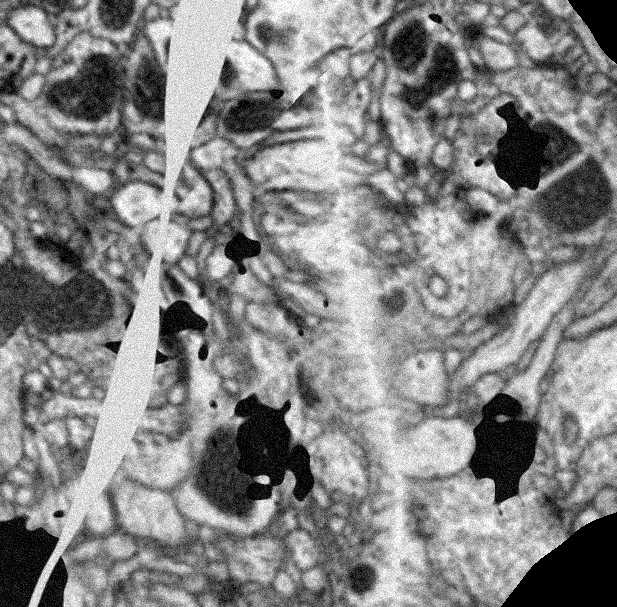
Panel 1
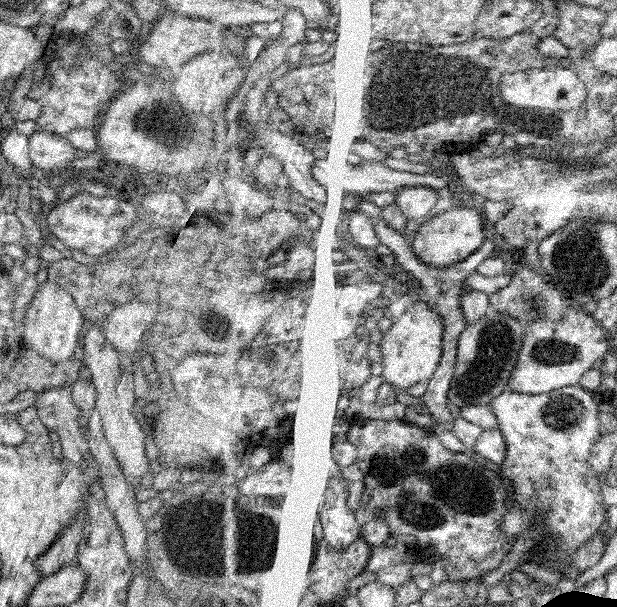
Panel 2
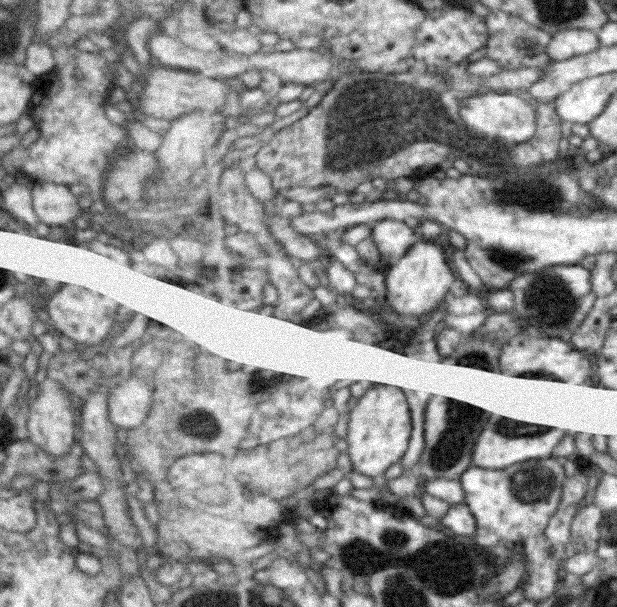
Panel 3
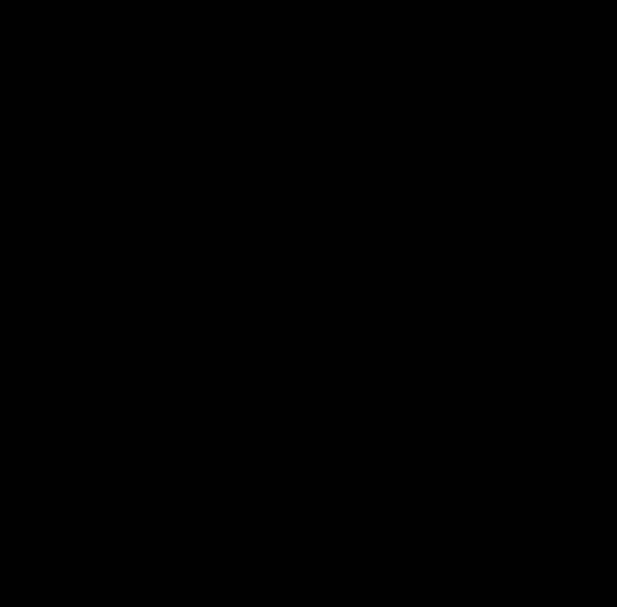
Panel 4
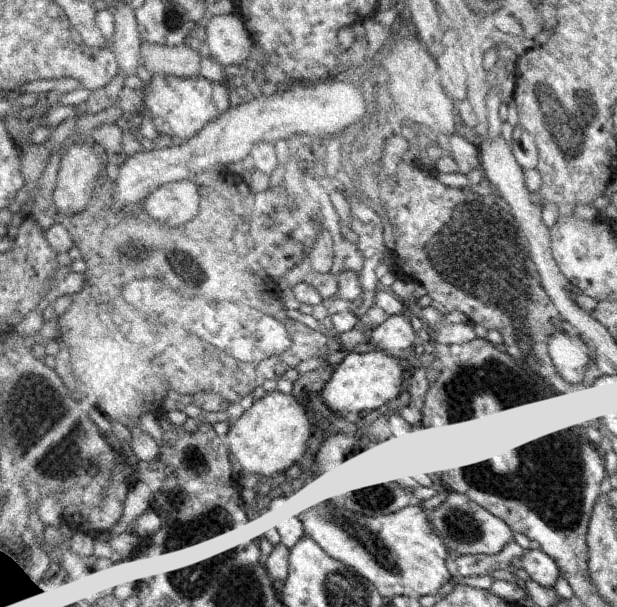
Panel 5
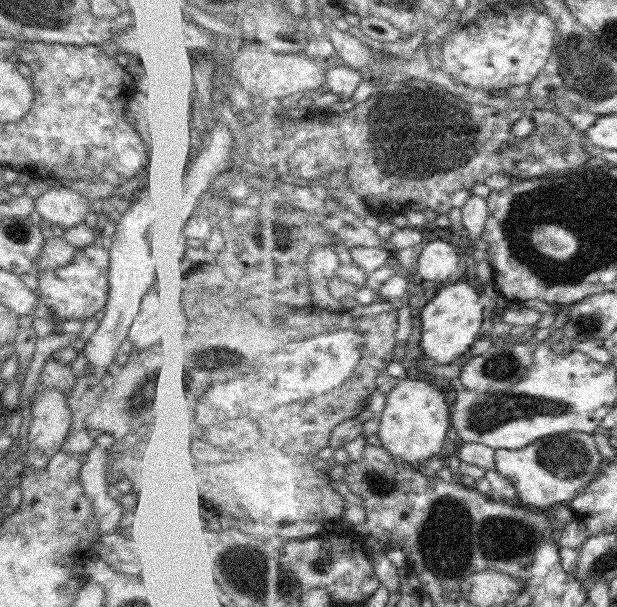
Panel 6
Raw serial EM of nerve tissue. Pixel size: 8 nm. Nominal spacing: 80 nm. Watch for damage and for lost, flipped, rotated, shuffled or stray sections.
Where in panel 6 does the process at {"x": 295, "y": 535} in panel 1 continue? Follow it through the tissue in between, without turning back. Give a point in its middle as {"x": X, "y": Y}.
{"x": 61, "y": 206}

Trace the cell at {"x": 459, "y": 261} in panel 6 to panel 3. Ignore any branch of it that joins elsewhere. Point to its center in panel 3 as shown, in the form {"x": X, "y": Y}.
{"x": 395, "y": 238}

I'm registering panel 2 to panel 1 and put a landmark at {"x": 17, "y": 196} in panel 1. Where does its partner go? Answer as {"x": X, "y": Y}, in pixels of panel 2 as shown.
{"x": 541, "y": 135}

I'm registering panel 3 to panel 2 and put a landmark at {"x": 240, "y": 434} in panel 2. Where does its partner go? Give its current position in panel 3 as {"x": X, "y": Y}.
{"x": 248, "y": 527}

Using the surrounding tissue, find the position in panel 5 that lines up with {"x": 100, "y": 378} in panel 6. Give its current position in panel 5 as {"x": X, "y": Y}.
{"x": 128, "y": 191}

